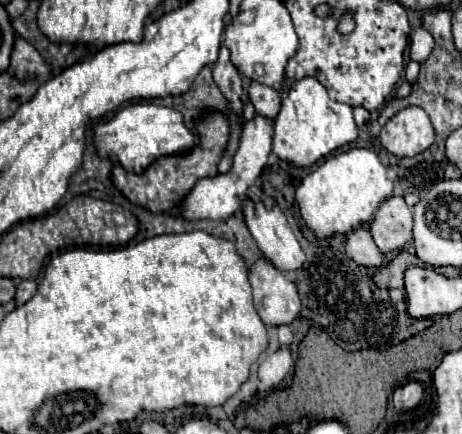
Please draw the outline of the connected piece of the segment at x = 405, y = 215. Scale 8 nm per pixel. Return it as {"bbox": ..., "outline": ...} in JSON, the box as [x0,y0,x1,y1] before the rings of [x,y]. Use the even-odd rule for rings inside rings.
{"bbox":[369,198,413,252],"outline":[[[387,198],[375,212],[375,218],[369,226],[369,232],[381,252],[401,250],[411,240],[413,230],[413,212],[407,208],[403,198]]]}

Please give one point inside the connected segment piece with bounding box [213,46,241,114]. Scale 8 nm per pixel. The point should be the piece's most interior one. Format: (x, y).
(225, 74)

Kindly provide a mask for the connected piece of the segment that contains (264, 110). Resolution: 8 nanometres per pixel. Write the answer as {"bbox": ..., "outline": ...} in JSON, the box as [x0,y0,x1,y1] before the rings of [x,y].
{"bbox":[249,82,281,118],"outline":[[[251,82],[249,100],[253,102],[253,106],[259,114],[269,116],[269,118],[275,118],[279,112],[279,106],[281,106],[281,94],[259,82]]]}

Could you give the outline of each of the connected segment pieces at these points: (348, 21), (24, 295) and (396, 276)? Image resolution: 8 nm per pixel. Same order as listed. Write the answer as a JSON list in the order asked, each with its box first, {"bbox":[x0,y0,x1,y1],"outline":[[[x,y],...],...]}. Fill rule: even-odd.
[{"bbox":[337,10,355,34],"outline":[[[347,10],[347,12],[343,12],[341,18],[339,18],[337,32],[341,32],[341,34],[351,34],[353,28],[355,28],[355,20],[353,20],[353,14]]]},{"bbox":[15,280,37,306],"outline":[[[19,280],[17,282],[17,294],[15,294],[17,306],[25,304],[35,292],[37,292],[37,282],[35,280]]]},{"bbox":[373,252,423,288],"outline":[[[403,252],[399,256],[395,256],[387,266],[377,268],[377,272],[373,274],[373,282],[379,288],[403,288],[403,272],[409,266],[423,266],[423,262],[417,256]]]}]

